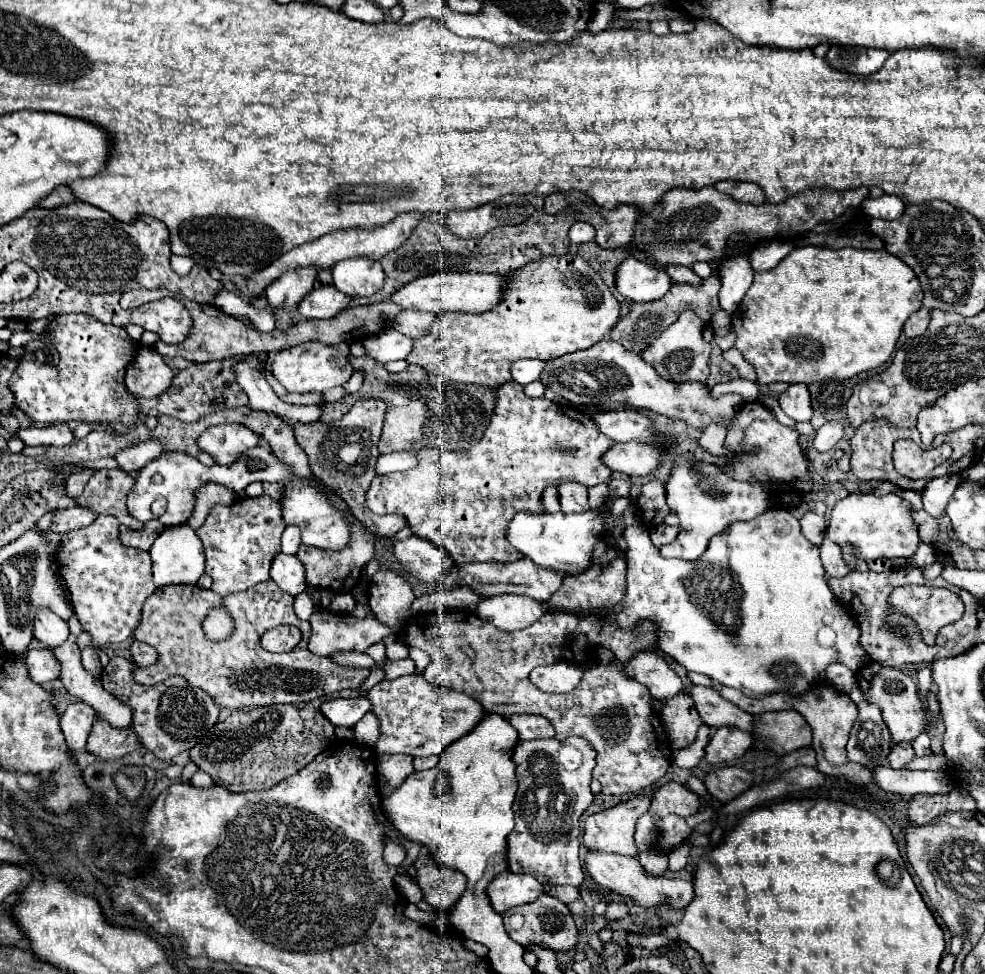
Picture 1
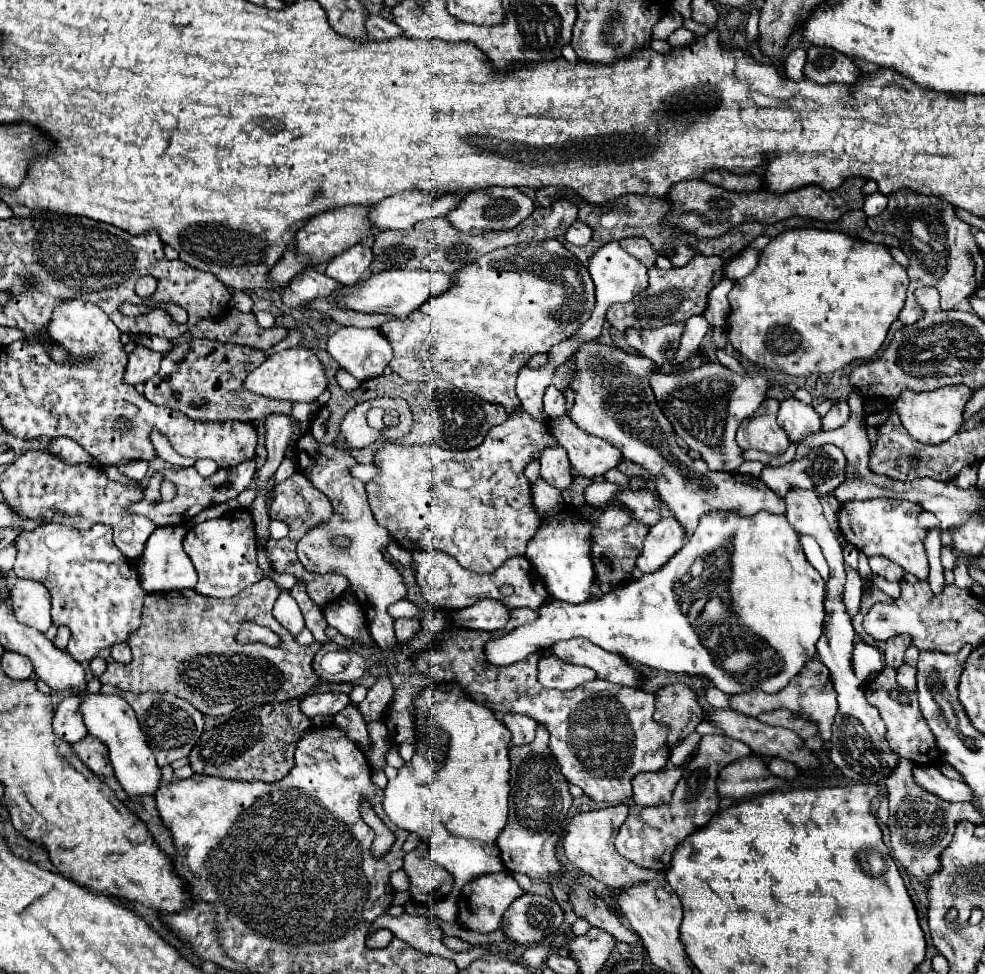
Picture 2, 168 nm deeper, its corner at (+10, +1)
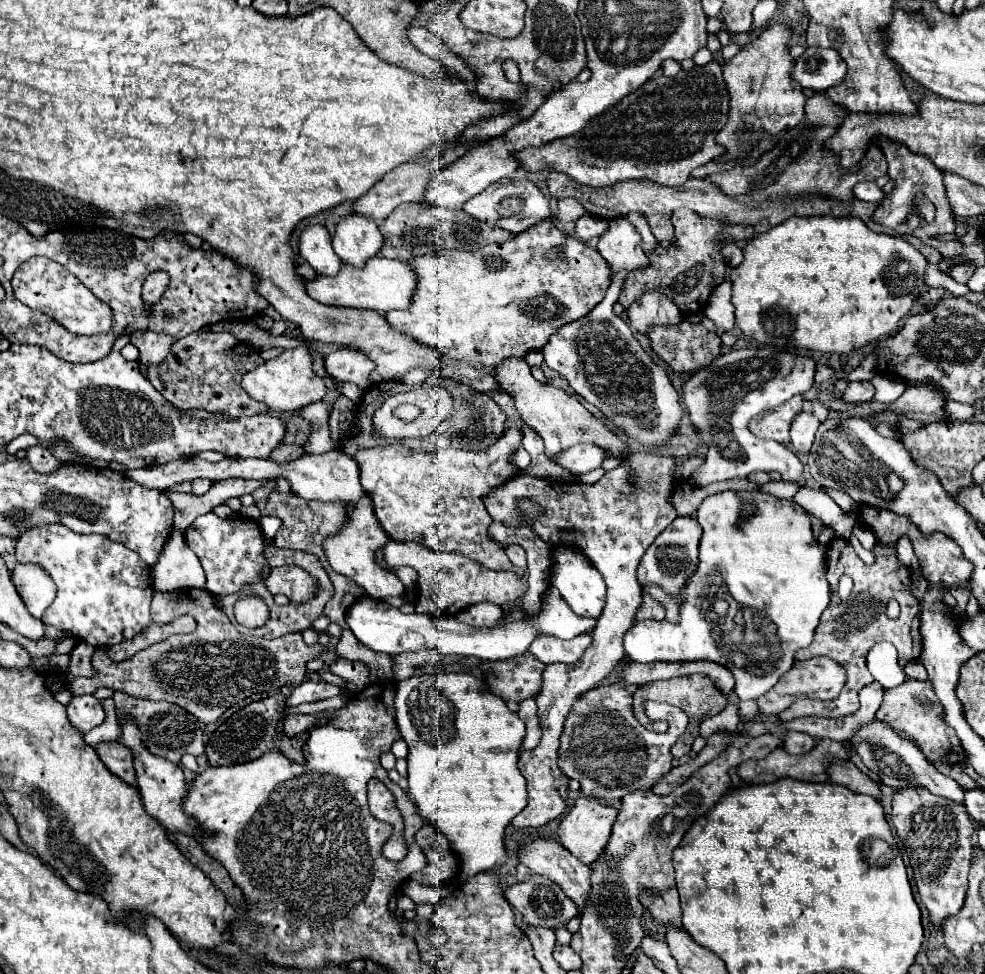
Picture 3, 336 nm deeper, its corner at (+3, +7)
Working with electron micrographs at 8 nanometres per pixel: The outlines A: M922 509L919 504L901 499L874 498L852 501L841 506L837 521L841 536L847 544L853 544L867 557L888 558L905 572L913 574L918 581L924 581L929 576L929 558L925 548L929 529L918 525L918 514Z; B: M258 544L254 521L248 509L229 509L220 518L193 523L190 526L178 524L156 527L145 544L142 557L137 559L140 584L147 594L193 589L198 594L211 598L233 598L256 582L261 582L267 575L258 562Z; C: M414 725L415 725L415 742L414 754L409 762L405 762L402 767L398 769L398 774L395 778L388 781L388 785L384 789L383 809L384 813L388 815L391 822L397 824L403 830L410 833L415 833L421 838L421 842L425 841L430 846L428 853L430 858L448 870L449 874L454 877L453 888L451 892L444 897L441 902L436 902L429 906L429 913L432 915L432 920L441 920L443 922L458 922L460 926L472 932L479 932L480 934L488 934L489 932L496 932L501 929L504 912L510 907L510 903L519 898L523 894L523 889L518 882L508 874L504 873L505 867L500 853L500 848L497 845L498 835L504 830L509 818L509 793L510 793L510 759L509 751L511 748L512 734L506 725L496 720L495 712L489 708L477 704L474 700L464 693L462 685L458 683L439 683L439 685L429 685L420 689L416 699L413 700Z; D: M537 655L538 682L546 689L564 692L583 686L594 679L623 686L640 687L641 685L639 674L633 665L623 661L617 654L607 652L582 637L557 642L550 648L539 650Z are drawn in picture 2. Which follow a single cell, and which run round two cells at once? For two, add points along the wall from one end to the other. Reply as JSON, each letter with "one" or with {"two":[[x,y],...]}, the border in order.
{"A":"one","B":{"two":[[188,526],[182,540],[182,546],[196,572],[196,582],[193,588]]},"C":{"two":[[503,871],[483,873],[474,877],[460,890],[456,901],[457,921]]},"D":{"two":[[538,657],[552,654],[561,661],[590,667],[595,672],[597,678]]}}

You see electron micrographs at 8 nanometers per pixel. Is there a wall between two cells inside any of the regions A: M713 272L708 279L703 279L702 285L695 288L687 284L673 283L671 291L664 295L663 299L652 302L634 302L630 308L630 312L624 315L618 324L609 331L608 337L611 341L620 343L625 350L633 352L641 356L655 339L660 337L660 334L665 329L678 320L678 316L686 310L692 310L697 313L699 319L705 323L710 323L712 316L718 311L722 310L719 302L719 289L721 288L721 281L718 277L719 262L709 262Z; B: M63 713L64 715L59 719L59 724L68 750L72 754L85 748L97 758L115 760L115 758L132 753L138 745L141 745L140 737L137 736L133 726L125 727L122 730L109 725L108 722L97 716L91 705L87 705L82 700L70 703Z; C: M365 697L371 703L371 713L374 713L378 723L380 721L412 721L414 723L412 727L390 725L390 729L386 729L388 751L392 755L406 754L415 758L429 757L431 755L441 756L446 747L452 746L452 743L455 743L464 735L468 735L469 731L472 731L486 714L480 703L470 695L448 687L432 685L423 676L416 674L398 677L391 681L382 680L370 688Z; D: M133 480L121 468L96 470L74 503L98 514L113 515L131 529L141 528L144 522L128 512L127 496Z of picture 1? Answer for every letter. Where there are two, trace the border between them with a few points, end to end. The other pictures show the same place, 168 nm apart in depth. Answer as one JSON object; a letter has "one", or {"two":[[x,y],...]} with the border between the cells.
{"A":"one","B":{"two":[[97,716],[88,733],[85,748]]},"C":"one","D":"one"}

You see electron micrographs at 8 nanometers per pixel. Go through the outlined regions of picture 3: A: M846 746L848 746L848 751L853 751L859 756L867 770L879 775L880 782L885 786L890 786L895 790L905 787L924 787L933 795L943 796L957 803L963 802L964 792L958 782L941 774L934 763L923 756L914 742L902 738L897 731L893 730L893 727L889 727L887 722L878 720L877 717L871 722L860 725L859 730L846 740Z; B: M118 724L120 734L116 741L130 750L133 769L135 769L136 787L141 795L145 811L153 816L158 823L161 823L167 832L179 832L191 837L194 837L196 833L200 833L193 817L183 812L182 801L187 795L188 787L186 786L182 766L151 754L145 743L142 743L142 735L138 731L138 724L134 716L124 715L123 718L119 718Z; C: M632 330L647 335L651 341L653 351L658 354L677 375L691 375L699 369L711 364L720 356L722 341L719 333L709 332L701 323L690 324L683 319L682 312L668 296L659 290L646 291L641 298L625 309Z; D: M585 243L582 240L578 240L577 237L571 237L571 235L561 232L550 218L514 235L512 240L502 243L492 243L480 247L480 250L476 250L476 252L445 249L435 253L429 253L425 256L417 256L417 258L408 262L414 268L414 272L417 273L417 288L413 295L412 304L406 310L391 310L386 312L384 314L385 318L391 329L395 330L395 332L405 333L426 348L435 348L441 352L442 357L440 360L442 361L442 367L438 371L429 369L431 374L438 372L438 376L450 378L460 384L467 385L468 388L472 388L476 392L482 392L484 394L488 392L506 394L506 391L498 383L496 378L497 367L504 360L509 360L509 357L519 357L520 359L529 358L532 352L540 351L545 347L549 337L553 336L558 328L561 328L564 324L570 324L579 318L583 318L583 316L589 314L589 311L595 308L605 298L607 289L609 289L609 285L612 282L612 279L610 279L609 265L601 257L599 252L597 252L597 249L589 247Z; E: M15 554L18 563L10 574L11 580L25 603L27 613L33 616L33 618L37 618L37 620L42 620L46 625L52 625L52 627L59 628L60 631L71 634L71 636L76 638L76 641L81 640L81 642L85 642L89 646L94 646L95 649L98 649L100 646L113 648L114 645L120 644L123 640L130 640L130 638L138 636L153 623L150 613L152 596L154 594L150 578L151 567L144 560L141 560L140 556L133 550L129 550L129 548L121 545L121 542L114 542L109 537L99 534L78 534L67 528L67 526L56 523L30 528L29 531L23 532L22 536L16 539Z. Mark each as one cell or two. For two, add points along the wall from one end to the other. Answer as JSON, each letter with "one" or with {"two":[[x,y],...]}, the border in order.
{"A":"one","B":"one","C":{"two":[[684,321],[670,327],[656,326],[647,335]]},"D":"one","E":{"two":[[18,563],[35,563],[55,585],[54,599],[46,608],[42,619]]}}

